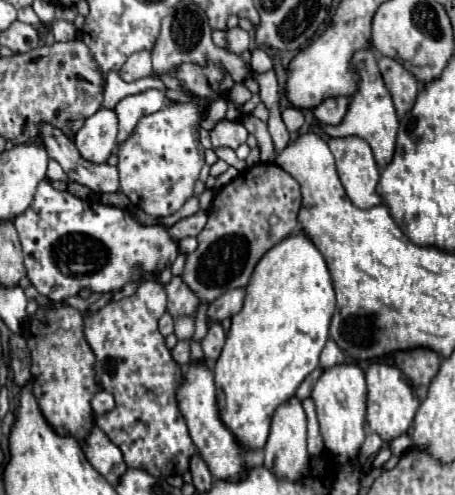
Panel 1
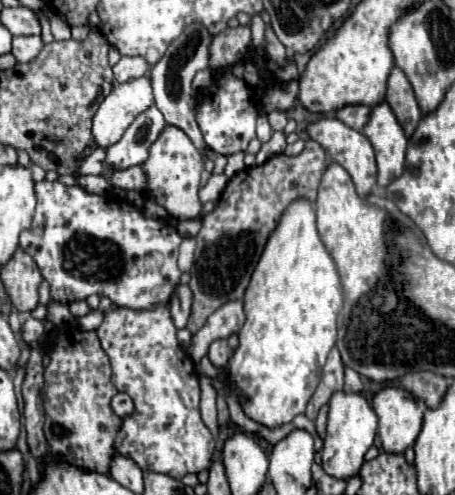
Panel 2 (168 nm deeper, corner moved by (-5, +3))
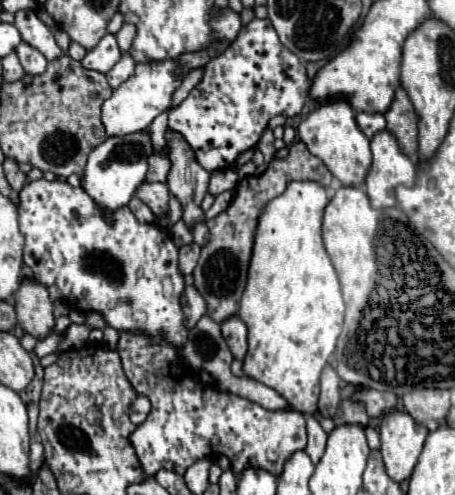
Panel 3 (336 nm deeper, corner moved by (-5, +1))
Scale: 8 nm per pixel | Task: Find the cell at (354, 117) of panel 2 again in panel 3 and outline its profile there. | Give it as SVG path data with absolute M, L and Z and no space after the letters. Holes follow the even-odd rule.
M358 113L356 121L368 139L372 139L378 131L386 129L386 121L382 113Z

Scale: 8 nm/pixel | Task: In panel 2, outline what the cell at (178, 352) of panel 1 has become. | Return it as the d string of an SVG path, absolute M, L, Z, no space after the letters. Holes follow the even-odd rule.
M310 139L306 141L306 147L300 155L296 157L288 157L288 155L274 155L270 159L278 159L278 161L266 161L264 165L256 165L254 167L254 177L250 175L248 169L238 171L226 185L218 205L214 207L212 213L208 213L202 221L202 229L196 235L198 241L198 249L196 249L196 257L194 257L194 265L190 269L190 291L192 291L192 315L190 321L186 325L186 329L194 335L208 319L210 313L214 313L220 305L224 305L226 301L234 301L234 299L242 299L244 291L250 283L252 271L266 247L268 237L272 235L272 231L278 227L278 221L282 217L282 213L286 211L290 201L296 199L308 199L308 201L316 201L316 189L318 189L318 181L322 171L326 169L328 161L326 155L322 151L322 147Z

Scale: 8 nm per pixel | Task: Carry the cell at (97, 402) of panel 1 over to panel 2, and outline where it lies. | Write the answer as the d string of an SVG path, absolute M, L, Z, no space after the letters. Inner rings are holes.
M116 393L112 397L112 403L110 405L112 405L112 411L118 417L126 417L126 415L130 415L134 411L134 403L130 401L130 397L126 393Z

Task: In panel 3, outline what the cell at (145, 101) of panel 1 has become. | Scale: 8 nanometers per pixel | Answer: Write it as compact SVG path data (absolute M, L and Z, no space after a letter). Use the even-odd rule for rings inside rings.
M148 131L130 133L124 137L108 137L102 145L98 145L90 153L86 169L80 177L80 187L104 213L114 213L126 207L146 177L148 171L146 161L150 157L150 151L152 151L152 141Z

